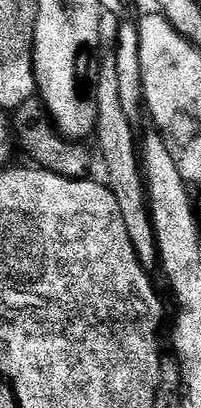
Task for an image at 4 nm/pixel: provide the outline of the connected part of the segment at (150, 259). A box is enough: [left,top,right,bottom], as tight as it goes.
[93,59,159,270]

